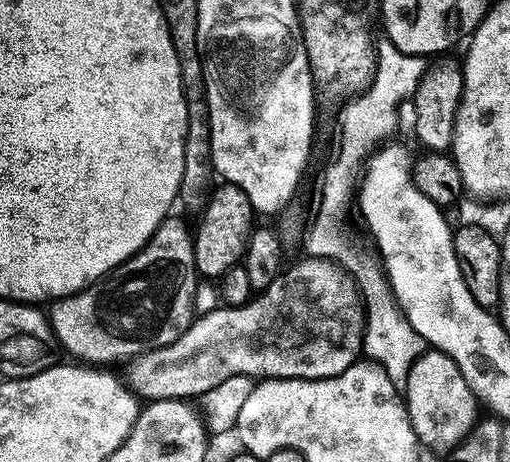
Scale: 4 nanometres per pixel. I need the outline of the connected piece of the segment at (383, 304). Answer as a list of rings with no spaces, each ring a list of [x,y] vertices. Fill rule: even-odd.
[[[388,38],[376,41],[375,60],[381,64],[381,72],[373,69],[373,79],[377,81],[377,84],[374,82],[369,84],[373,92],[366,88],[369,96],[362,92],[365,100],[355,96],[353,98],[357,104],[350,100],[340,109],[340,112],[342,111],[341,145],[337,148],[337,157],[325,168],[325,177],[321,180],[321,201],[317,204],[317,217],[314,218],[310,228],[308,225],[303,245],[305,244],[306,257],[334,260],[357,283],[367,313],[364,355],[373,363],[379,364],[393,384],[403,386],[407,382],[411,366],[427,350],[425,339],[407,322],[404,312],[393,296],[392,288],[383,286],[380,275],[373,276],[374,249],[355,236],[352,228],[347,226],[347,222],[349,207],[352,204],[354,207],[355,204],[359,177],[375,149],[384,145],[390,139],[388,136],[396,130],[397,107],[404,100],[406,103],[410,99],[414,89],[417,88],[417,81],[426,70],[427,60],[423,56],[403,54],[403,50],[396,48]]]

